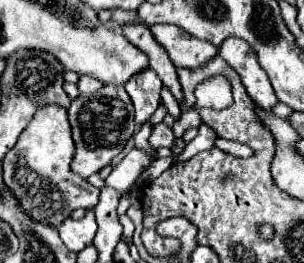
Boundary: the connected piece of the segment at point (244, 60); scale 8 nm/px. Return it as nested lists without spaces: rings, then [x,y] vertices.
[[[229,37],[219,47],[219,57],[223,57],[241,77],[247,95],[263,109],[271,109],[277,103],[273,87],[269,85],[267,73],[261,69],[257,61],[257,53],[249,47],[249,43]]]

